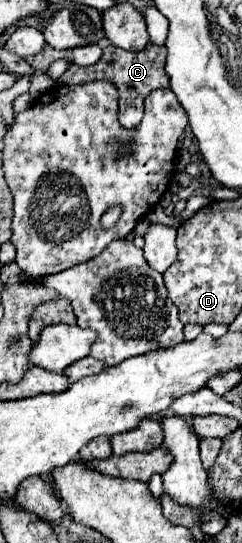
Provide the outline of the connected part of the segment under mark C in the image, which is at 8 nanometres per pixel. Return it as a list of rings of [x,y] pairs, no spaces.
[[[148,44],[146,50],[142,52],[128,52],[118,46],[108,46],[104,48],[104,56],[100,58],[98,64],[92,66],[76,66],[70,64],[68,70],[58,78],[58,84],[84,84],[84,82],[94,82],[94,80],[110,80],[116,84],[118,94],[120,94],[120,124],[124,128],[136,128],[136,124],[142,120],[144,114],[144,100],[146,96],[156,90],[156,88],[168,88],[168,76],[164,72],[164,60],[166,60],[166,48]]]

